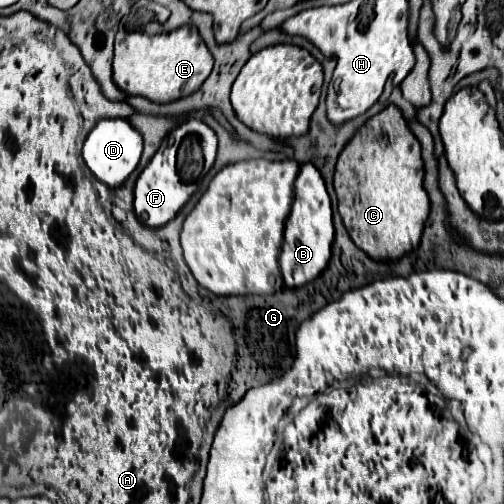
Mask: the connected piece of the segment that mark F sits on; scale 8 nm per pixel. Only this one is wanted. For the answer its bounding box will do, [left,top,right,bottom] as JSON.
[134,144,196,228]

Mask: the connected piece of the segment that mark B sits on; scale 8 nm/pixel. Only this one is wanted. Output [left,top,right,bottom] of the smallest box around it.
[280,162,334,288]

